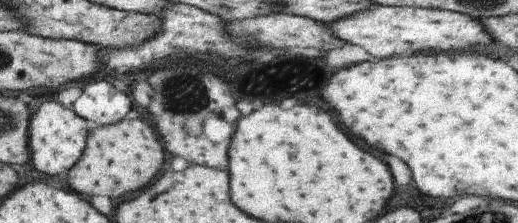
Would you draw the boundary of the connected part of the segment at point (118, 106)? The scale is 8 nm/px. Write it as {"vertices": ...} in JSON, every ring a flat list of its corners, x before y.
{"vertices":[[107,81,89,82,82,89,82,94,74,102,75,111,99,127,118,124,131,113,133,101,127,92,117,89]]}

